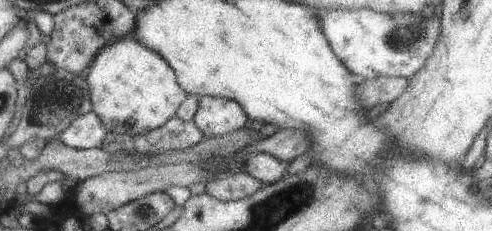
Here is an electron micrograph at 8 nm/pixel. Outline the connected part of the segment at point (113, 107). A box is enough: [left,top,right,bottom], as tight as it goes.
[83,34,187,136]

